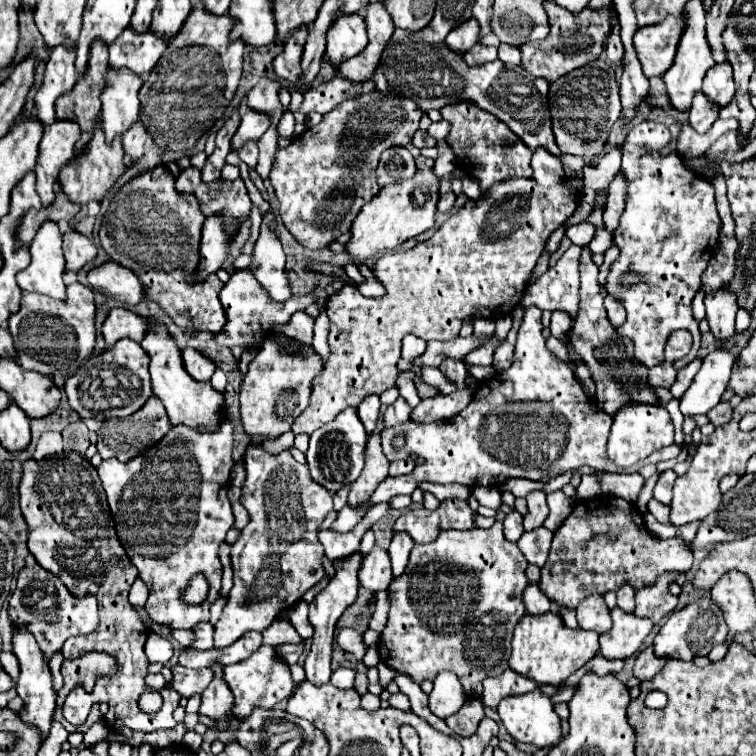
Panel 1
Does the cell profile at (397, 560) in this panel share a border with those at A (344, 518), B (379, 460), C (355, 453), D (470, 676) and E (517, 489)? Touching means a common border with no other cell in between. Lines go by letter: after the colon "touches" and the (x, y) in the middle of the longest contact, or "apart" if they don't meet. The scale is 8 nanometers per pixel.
A: apart
B: apart
C: apart
D: touches (407, 562)
E: apart

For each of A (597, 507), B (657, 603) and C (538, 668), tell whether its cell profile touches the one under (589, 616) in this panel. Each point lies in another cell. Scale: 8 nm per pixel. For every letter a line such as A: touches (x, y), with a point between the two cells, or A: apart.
A: touches (588, 596)
B: apart
C: touches (589, 629)

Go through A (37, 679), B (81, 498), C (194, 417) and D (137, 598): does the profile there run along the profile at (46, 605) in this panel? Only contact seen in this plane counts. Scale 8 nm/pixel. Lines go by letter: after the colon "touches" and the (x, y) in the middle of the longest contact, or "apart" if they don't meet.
A: touches (34, 638)
B: touches (75, 594)
C: apart
D: apart

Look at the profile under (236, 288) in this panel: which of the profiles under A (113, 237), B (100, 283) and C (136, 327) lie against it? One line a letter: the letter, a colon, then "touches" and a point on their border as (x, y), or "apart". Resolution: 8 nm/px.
A: touches (223, 309)
B: apart
C: apart

